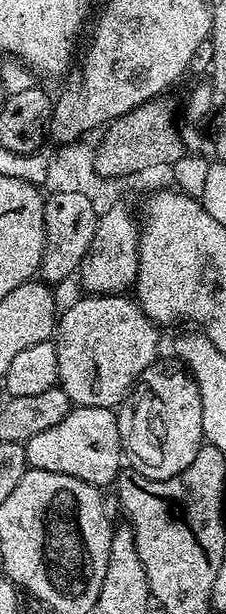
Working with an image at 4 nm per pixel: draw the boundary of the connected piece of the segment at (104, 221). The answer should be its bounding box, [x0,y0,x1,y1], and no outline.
[77,202,141,294]

